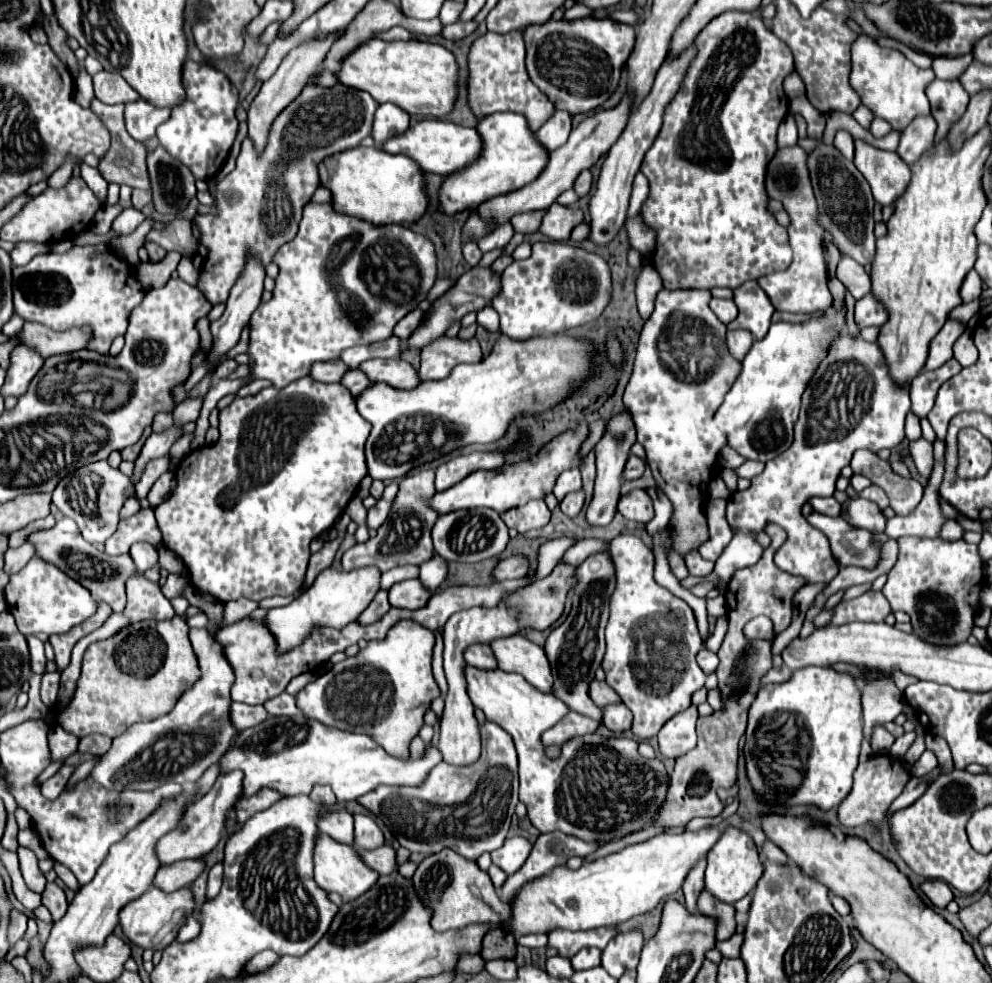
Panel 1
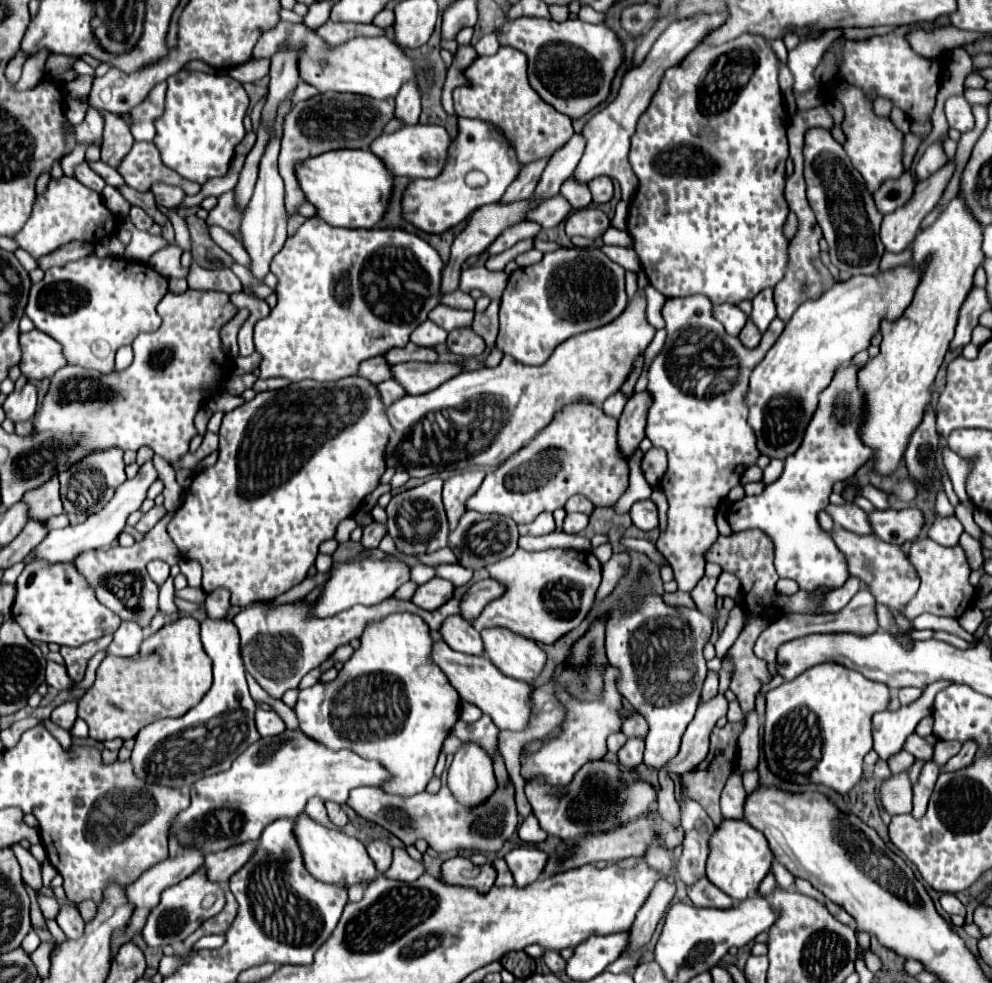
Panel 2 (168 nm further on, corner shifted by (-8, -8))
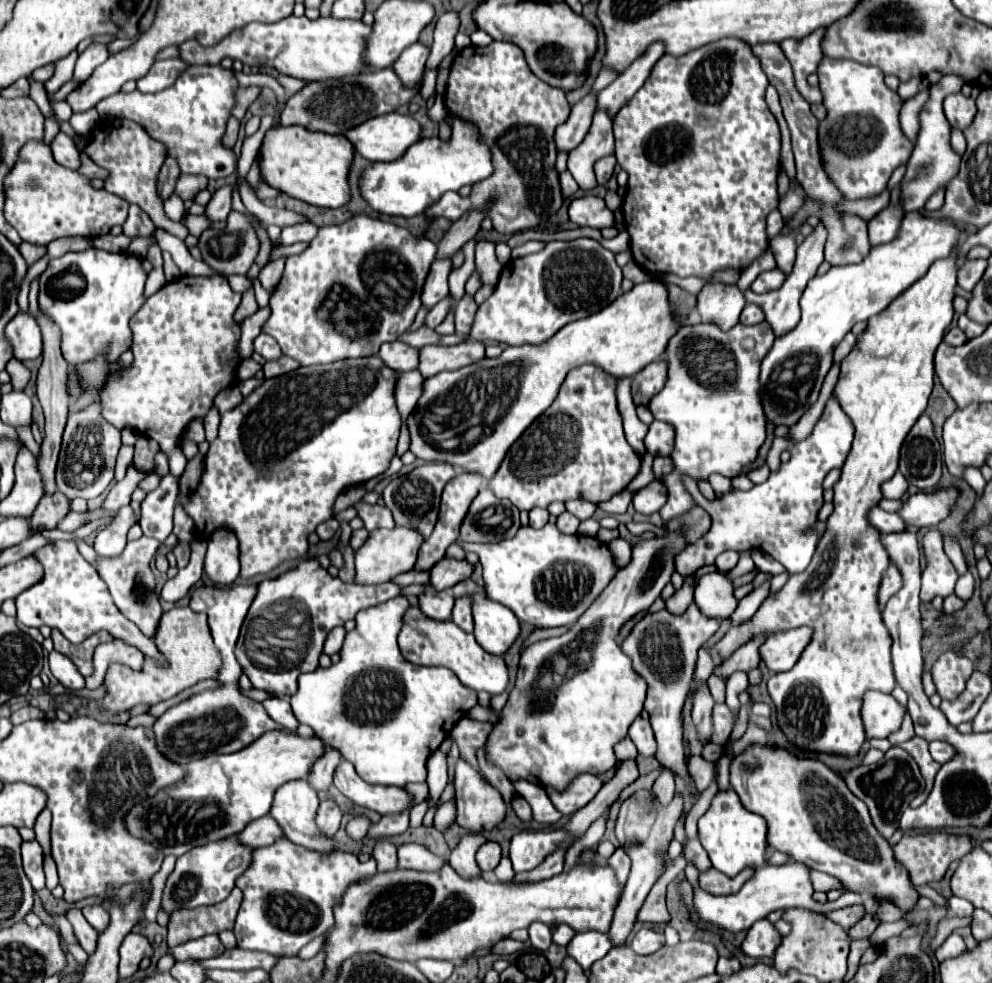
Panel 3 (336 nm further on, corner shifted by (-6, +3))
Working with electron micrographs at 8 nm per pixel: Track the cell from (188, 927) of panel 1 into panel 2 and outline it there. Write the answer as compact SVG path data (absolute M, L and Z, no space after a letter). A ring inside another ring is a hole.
M207 935L207 937L201 937L195 945L193 945L193 949L217 949L217 947L221 947L225 943L225 937L223 935Z

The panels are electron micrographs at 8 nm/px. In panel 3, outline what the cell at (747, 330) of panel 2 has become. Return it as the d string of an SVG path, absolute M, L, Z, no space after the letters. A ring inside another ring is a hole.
M747 304L741 312L741 324L759 324L765 320L765 314L763 310L757 306L757 304Z

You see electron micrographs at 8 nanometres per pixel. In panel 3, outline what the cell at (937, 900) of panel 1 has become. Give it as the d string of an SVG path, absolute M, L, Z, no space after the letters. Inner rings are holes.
M951 896L949 900L949 906L951 906L951 912L959 918L967 918L973 914L973 904L971 902L965 902L963 898L957 898L957 896Z

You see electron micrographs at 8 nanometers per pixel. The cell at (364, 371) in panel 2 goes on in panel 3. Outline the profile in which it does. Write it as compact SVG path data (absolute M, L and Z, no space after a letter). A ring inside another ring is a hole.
M391 342L383 344L379 350L379 356L383 362L399 372L415 370L419 366L419 350L413 346L407 346L405 342Z

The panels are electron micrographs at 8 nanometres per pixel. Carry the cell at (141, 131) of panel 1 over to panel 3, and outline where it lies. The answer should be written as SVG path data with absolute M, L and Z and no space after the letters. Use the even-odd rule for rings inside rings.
M169 58L169 60L159 60L151 66L149 74L143 76L137 82L137 90L141 92L161 92L179 78L181 70L185 70L189 64L183 62L181 58Z

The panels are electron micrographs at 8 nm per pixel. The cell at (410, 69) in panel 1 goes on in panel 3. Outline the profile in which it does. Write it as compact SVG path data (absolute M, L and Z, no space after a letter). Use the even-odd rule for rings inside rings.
M289 16L275 24L251 22L243 28L233 30L219 44L209 46L209 66L219 64L223 58L231 58L231 60L241 60L247 66L271 66L271 68L277 68L281 74L301 78L307 82L341 78L345 74L357 74L365 70L365 64L361 62L361 50L365 50L365 34L369 34L369 30L371 26L365 26L361 20L339 20L339 18L309 20L307 16L301 16L301 18Z

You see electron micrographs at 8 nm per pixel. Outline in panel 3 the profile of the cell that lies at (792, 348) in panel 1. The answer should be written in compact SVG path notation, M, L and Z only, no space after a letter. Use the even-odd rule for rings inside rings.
M907 212L905 218L901 220L897 238L893 238L893 242L873 248L871 254L865 256L859 264L831 266L827 274L815 276L807 284L807 288L801 296L801 314L803 314L801 322L791 332L777 338L773 348L761 362L761 402L765 408L767 422L773 422L775 426L797 424L801 414L805 414L805 410L809 410L809 406L813 406L813 402L817 400L823 378L831 368L833 350L841 342L841 338L853 328L853 324L867 322L871 316L883 312L899 294L903 294L903 290L907 290L913 282L917 282L935 260L949 258L951 250L957 248L957 244L963 238L967 238L969 234L971 234L971 228L967 224L963 224L963 228L959 228L955 224L955 220L951 220L951 218L943 218L943 216L929 218L929 216L923 216L921 212Z

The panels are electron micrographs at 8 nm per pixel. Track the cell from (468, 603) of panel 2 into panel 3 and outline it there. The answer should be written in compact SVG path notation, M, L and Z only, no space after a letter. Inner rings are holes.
M465 594L461 598L455 600L455 608L453 608L453 614L451 614L451 620L465 632L471 632L473 630L473 618L471 618L471 600L469 600L471 594Z

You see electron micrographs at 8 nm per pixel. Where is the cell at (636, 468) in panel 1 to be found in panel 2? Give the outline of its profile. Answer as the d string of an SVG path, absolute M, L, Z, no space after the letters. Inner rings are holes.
M651 447L651 449L643 455L643 461L641 461L641 471L643 471L647 483L649 483L651 487L655 487L655 485L659 483L659 479L663 477L665 469L667 469L667 457L665 457L663 449Z

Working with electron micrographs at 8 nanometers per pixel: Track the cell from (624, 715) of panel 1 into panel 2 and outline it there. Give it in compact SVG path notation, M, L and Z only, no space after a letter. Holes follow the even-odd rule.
M629 737L627 743L617 753L619 763L627 765L627 767L637 767L643 761L643 747L645 747L645 743L641 737Z

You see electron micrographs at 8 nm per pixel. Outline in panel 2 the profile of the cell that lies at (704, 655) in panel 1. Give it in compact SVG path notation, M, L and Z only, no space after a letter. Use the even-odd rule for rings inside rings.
M709 671L707 673L707 679L705 679L705 685L703 685L703 695L701 695L703 701L715 697L717 695L717 687L719 687L719 673Z

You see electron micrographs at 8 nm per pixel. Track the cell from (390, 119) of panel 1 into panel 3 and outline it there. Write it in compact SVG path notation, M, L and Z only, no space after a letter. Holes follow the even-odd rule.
M415 42L413 46L405 48L405 52L397 58L393 70L399 74L399 78L403 78L405 84L415 84L423 76L429 52L429 46Z

